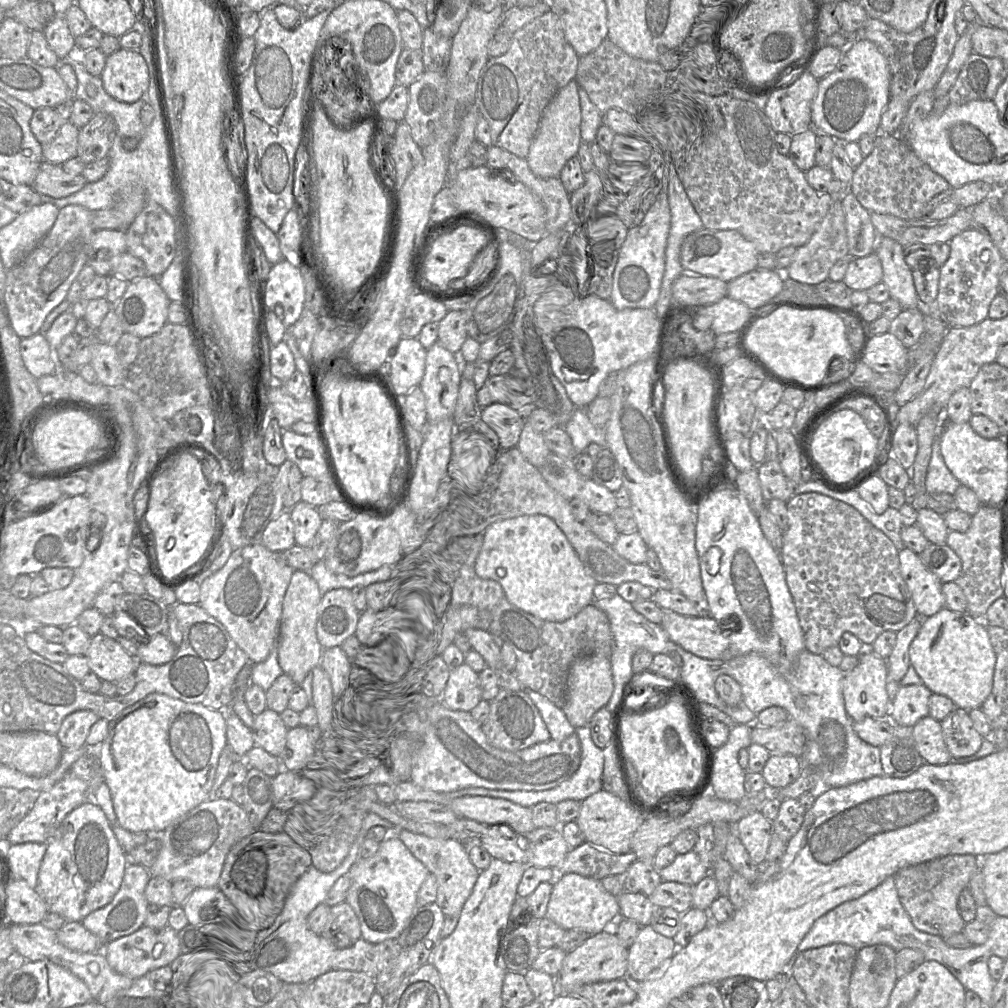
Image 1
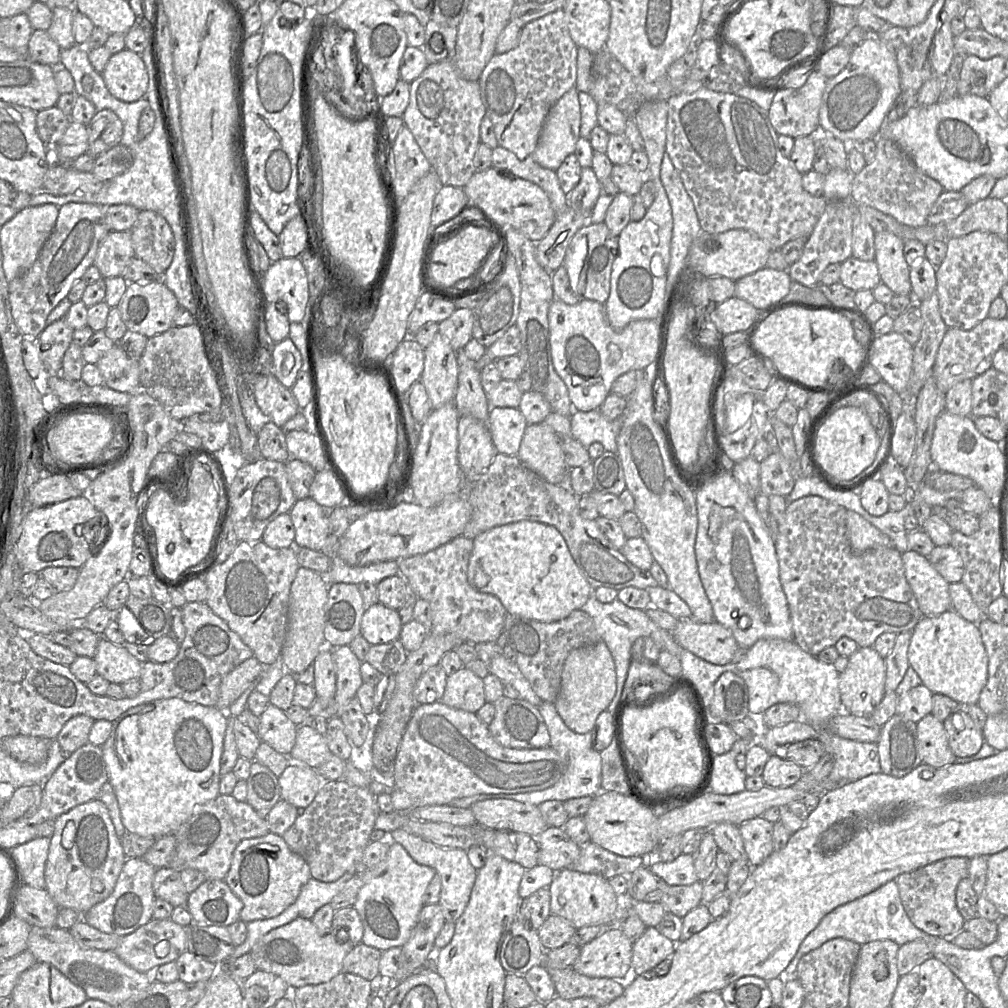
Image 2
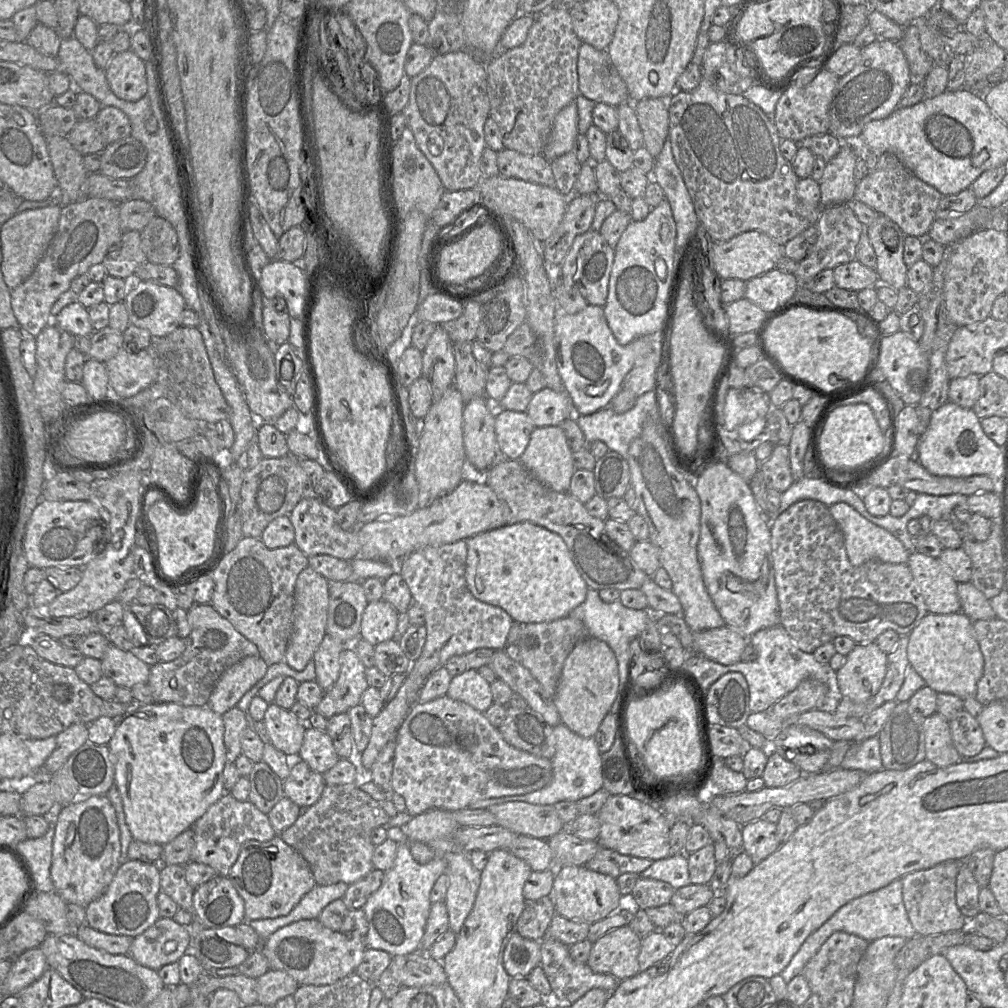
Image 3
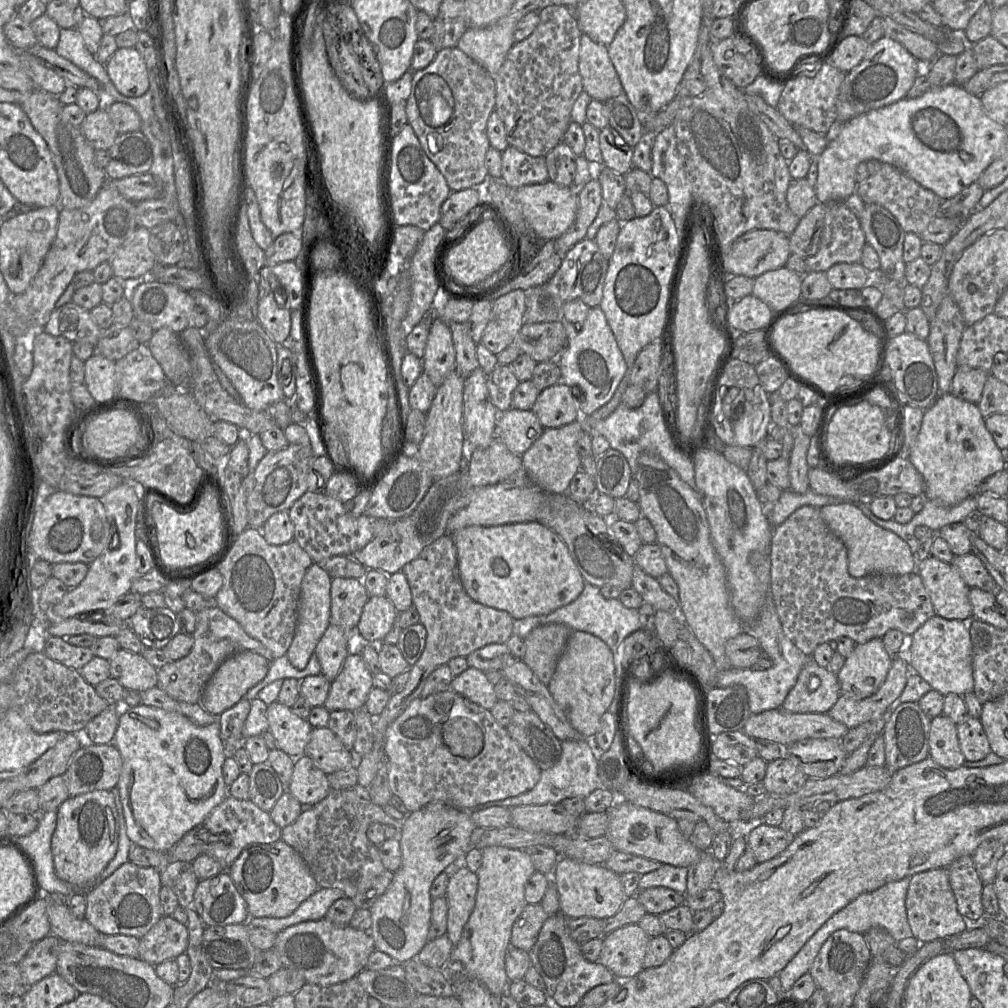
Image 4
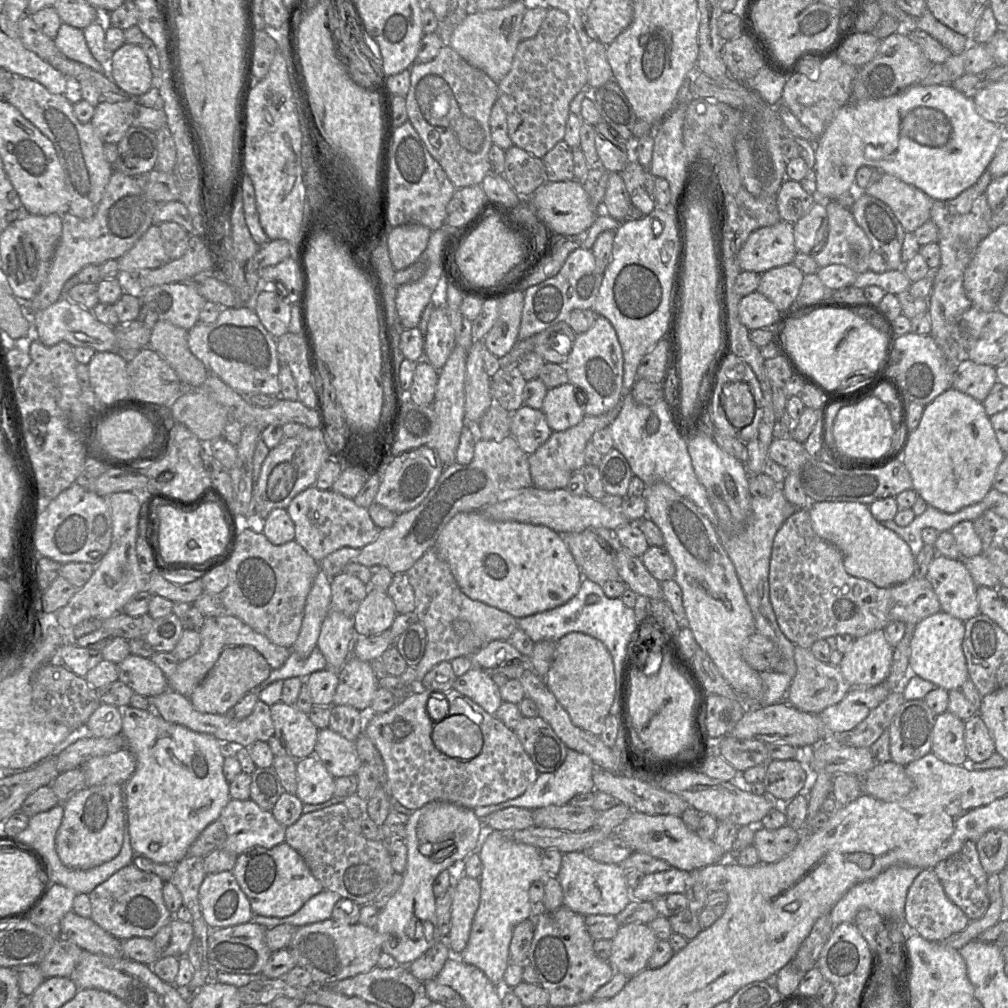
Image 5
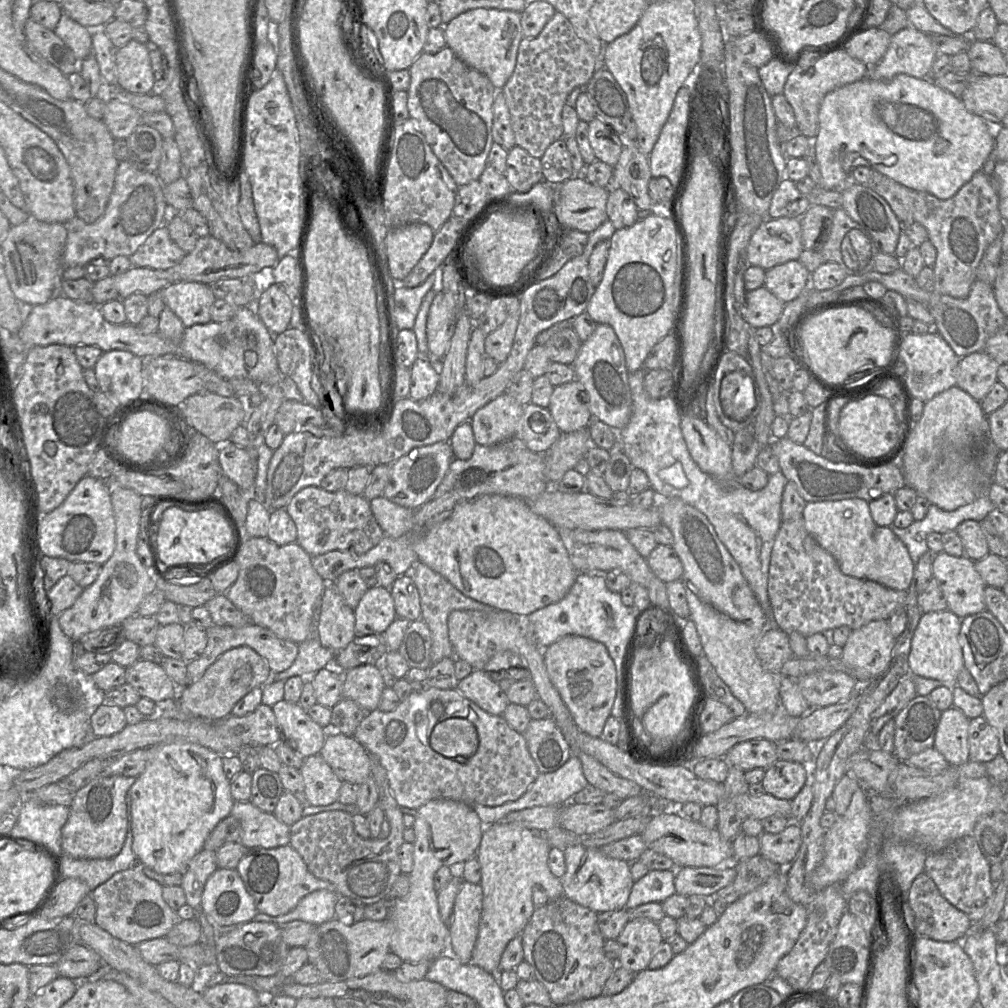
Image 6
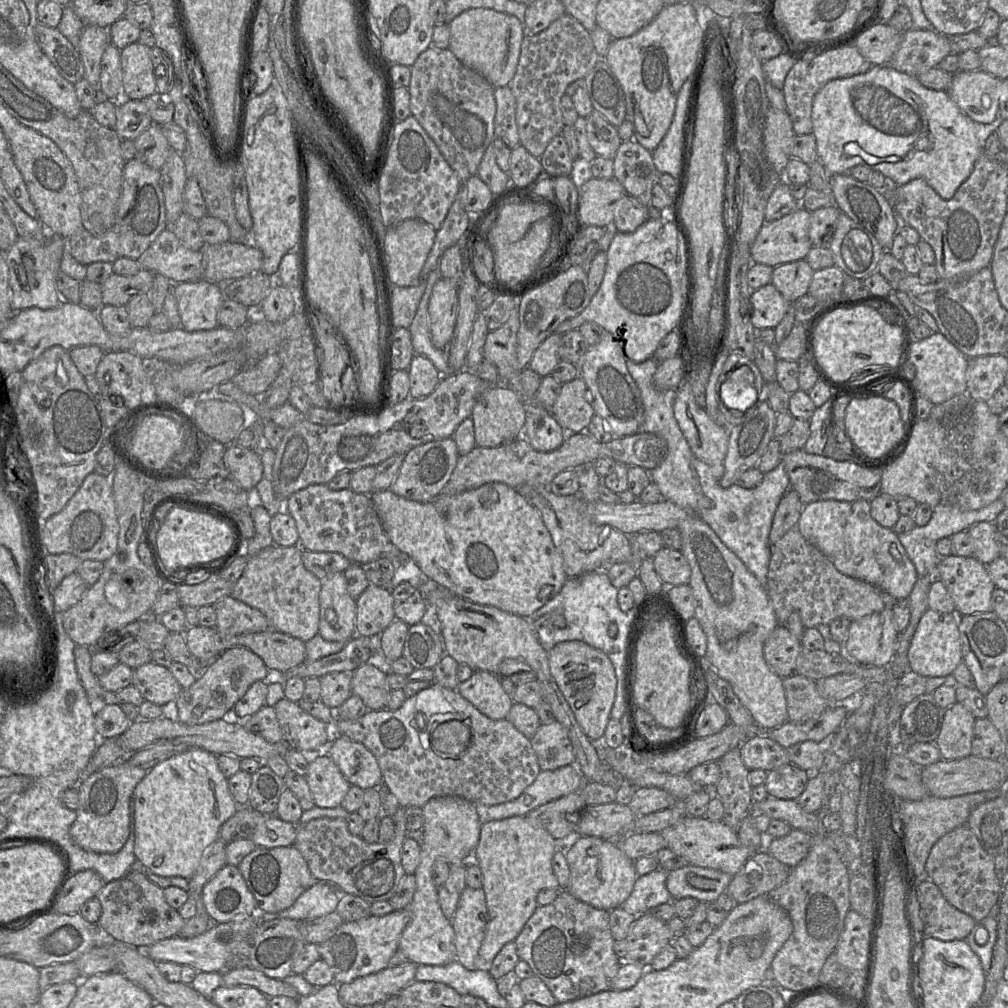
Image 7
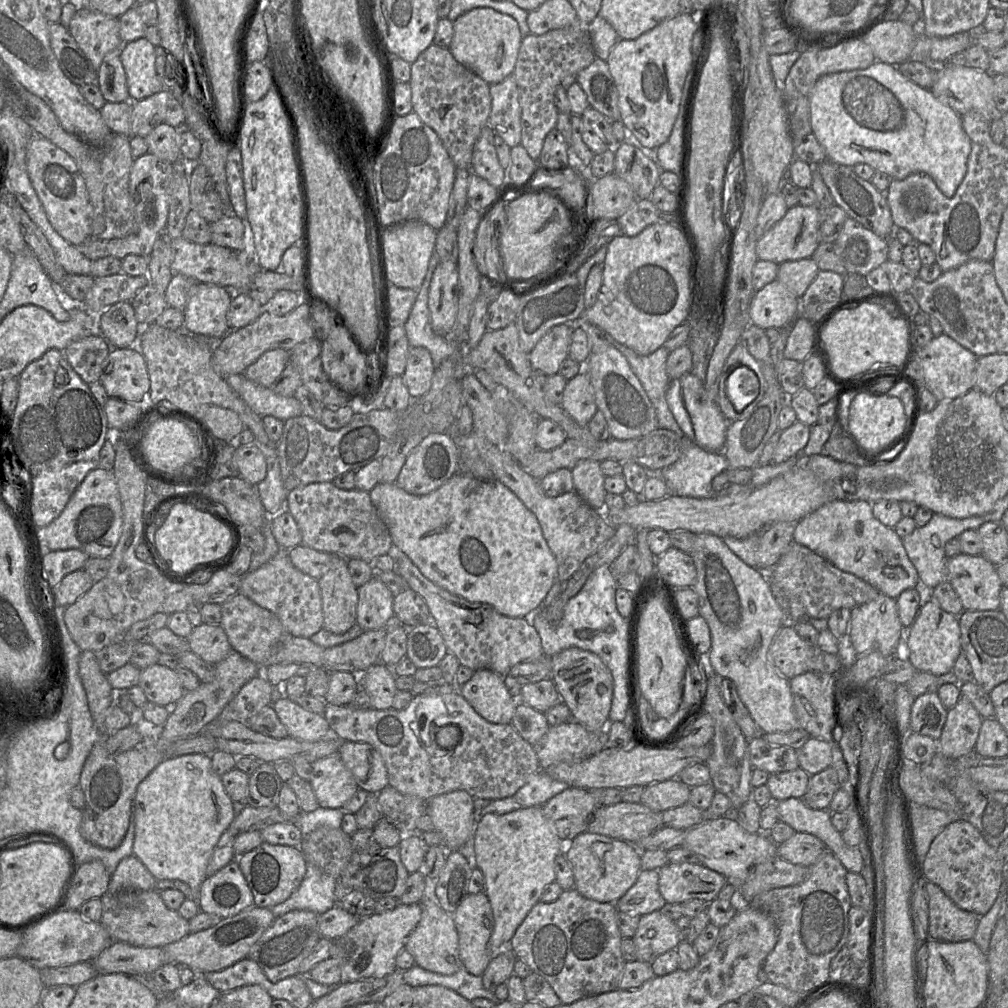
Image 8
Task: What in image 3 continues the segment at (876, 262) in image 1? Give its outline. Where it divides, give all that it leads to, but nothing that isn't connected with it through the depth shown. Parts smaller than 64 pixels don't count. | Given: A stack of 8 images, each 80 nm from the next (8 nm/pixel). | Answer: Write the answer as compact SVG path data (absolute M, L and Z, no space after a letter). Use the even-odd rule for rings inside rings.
M857 259L834 268L834 281L837 287L856 292L880 284L876 269L864 266Z

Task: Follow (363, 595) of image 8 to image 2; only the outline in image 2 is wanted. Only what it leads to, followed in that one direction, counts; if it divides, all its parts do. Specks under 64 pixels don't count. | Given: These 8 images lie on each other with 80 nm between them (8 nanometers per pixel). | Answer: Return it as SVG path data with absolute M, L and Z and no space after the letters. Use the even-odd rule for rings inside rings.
M381 603L367 608L361 620L361 635L370 645L378 645L399 639L402 630L398 610Z

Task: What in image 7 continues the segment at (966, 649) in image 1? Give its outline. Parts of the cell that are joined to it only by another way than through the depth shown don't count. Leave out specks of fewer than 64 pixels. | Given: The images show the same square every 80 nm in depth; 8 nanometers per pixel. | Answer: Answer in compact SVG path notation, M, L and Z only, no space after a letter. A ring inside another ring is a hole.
M927 609L922 615L906 653L909 670L924 677L951 677L962 660L961 639L956 613Z

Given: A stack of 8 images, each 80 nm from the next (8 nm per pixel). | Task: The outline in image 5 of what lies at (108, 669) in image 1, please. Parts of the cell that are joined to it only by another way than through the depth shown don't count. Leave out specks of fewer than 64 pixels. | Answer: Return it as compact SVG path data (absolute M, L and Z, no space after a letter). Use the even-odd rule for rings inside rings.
M130 654L117 668L119 680L137 694L149 698L169 689L167 677L149 658Z

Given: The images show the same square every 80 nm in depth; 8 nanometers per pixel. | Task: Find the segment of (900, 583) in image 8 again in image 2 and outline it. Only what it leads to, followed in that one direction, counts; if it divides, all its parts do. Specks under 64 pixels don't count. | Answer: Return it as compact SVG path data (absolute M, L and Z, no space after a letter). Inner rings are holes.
M853 510L846 511L846 527L854 554L870 548L893 547L891 539Z

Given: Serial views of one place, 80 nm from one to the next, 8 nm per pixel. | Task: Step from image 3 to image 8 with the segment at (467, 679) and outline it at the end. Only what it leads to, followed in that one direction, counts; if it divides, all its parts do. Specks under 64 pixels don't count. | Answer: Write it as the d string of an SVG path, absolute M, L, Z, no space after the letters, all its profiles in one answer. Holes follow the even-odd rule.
M489 669L476 670L458 691L487 721L511 723L518 699L509 693L504 676Z

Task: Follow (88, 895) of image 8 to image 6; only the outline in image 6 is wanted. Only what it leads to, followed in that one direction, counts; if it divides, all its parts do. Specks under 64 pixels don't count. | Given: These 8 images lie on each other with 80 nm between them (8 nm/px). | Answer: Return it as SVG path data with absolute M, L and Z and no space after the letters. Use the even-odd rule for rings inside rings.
M64 878L53 888L52 893L34 917L57 919L73 915L79 902L91 890L78 878Z

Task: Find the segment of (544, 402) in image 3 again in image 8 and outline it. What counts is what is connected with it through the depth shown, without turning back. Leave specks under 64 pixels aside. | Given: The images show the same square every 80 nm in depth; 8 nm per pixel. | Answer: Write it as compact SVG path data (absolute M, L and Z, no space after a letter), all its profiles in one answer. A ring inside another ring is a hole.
M584 368L567 382L560 406L580 426L587 426L598 411L593 387Z

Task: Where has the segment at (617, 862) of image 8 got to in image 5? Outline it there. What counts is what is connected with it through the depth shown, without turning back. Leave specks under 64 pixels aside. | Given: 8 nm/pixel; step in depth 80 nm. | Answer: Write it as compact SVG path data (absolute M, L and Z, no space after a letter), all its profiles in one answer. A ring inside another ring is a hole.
M584 851L564 853L557 875L563 891L563 905L583 916L616 916L625 909L632 899L626 882L626 872L619 864L598 862Z

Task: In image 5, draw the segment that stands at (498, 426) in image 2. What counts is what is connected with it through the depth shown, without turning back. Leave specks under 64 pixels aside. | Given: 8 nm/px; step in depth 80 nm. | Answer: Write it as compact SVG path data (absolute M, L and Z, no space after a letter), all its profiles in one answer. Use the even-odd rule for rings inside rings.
M522 405L510 413L510 435L528 455L544 444L553 432L540 409Z

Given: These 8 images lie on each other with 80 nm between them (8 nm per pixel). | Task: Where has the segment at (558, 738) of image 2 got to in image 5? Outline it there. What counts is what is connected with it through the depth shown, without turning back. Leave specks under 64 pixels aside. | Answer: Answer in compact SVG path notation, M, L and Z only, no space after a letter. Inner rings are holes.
M568 749L566 758L562 765L554 772L539 773L536 781L532 783L522 795L499 804L477 807L473 810L474 814L482 820L491 813L509 807L525 808L533 811L550 805L565 805L569 803L575 795L595 790L593 782L595 769L596 766L589 756L575 750Z

